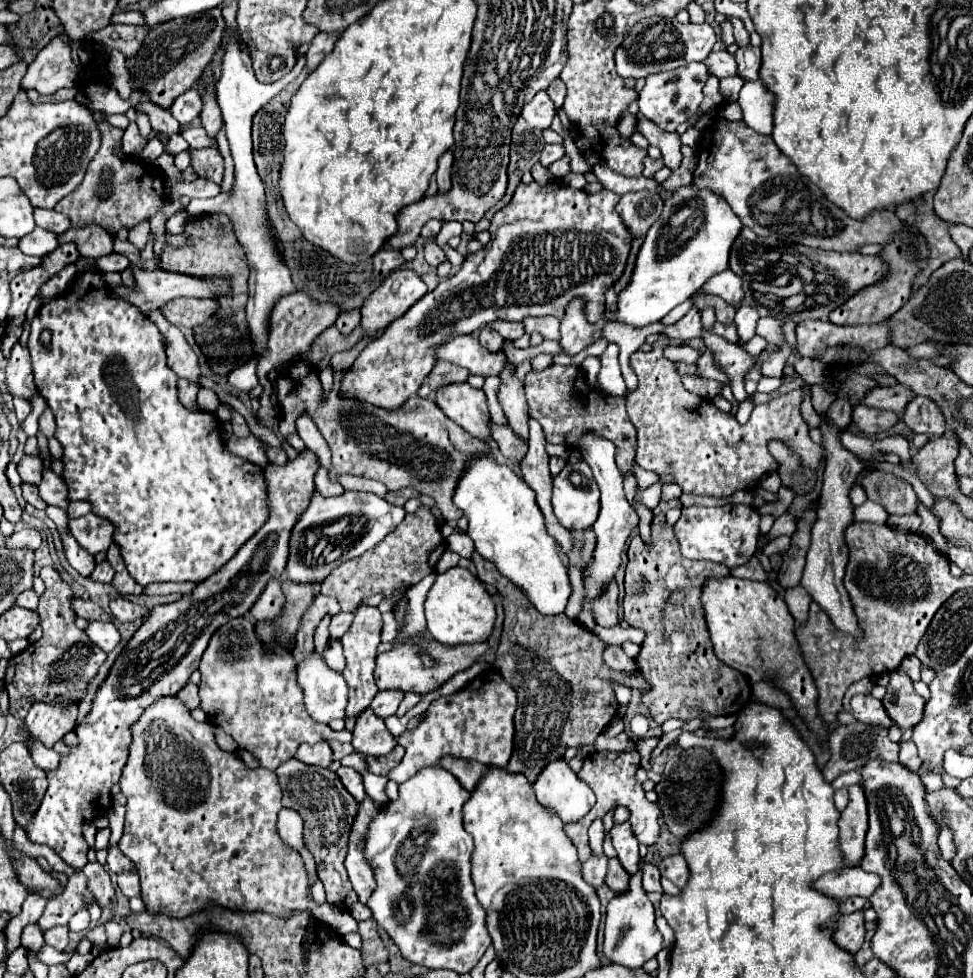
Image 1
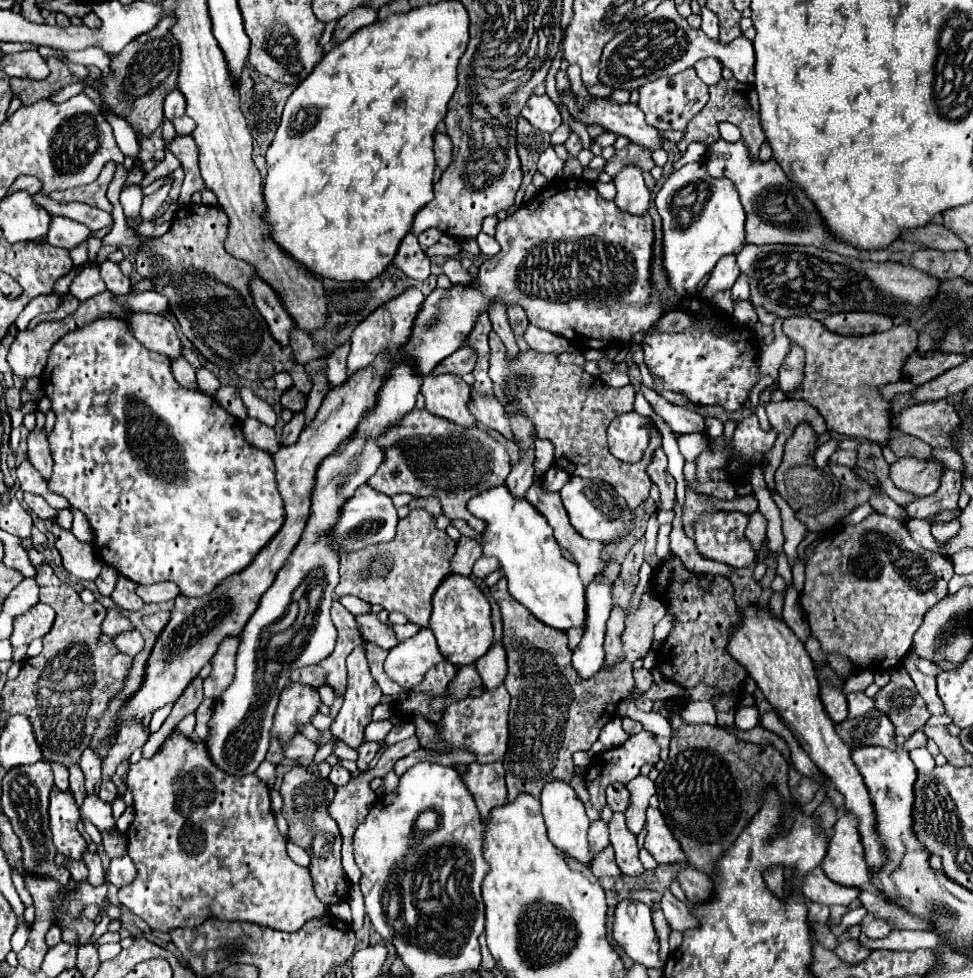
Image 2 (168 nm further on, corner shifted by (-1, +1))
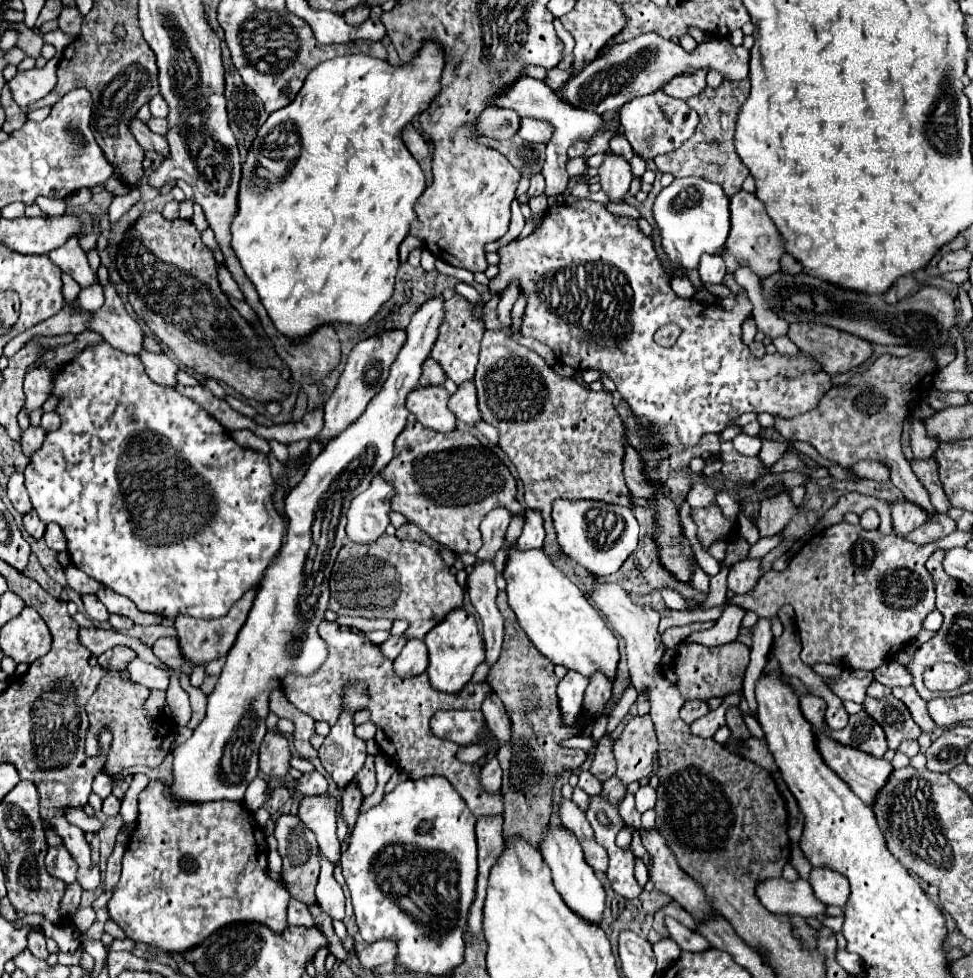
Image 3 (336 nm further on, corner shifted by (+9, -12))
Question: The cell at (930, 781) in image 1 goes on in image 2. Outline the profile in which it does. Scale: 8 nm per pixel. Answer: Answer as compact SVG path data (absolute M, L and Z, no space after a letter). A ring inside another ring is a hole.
M915 748L911 752L911 760L913 764L917 766L917 770L923 770L923 772L931 772L935 768L935 760L933 756L927 752L927 748Z

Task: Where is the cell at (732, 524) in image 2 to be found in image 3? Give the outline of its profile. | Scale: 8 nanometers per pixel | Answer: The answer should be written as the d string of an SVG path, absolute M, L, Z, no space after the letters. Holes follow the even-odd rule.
M759 559L755 561L741 561L741 563L735 563L729 571L729 589L737 595L741 593L747 593L755 587L757 579L759 579Z

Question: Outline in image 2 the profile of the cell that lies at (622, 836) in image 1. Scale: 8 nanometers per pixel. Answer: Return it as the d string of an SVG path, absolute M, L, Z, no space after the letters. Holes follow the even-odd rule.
M619 812L613 814L613 818L609 820L609 832L611 832L611 844L615 848L619 870L627 876L641 876L645 868L639 860L637 838L625 826L625 814Z

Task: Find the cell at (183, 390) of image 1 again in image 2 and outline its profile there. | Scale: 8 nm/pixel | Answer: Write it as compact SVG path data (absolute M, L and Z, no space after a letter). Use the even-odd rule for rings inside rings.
M173 358L171 360L171 372L175 376L175 380L183 386L183 388L189 388L189 390L195 390L197 388L197 382L195 382L195 368L185 360L185 358Z

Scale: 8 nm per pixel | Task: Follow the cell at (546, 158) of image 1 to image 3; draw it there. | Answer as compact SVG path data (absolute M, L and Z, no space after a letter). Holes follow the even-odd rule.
M535 173L535 175L531 175L531 185L529 185L529 191L527 191L527 195L529 197L535 197L535 195L541 195L543 193L543 189L545 189L545 179L543 179L543 175L541 173Z

